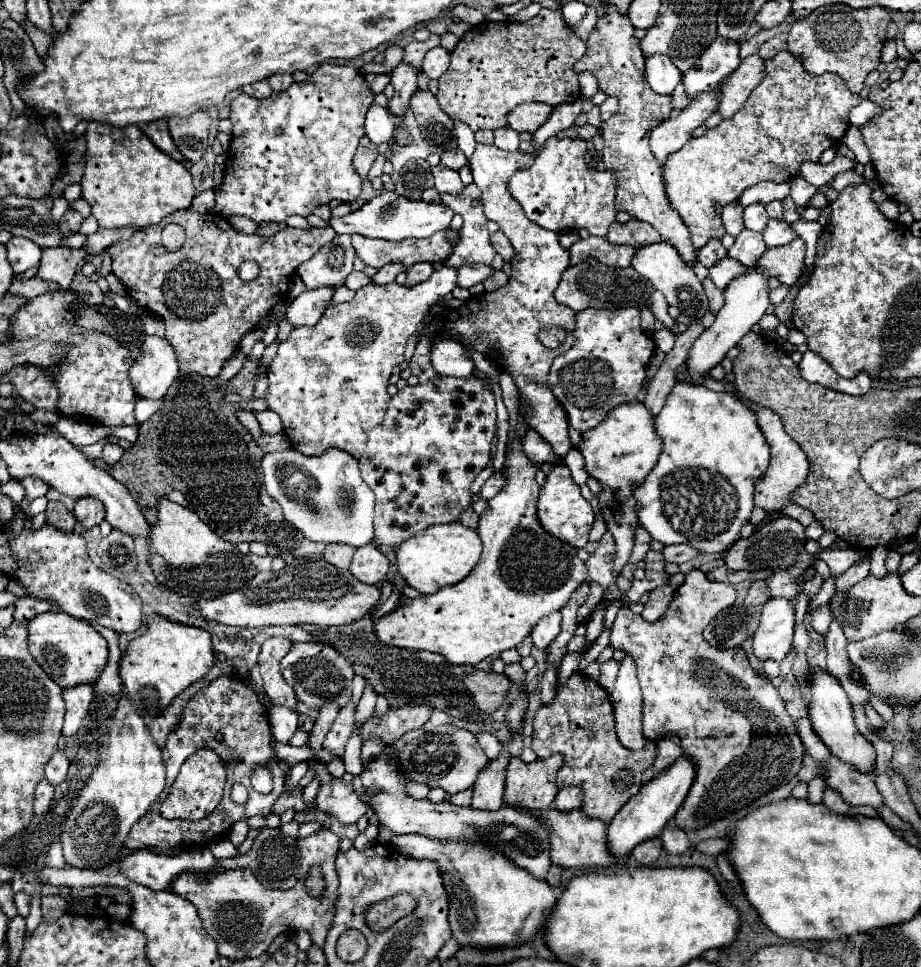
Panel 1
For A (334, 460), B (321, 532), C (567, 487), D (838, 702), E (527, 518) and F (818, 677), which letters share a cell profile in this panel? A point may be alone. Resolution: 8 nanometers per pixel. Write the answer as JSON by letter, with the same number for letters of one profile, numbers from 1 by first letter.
{"A":1,"B":1,"C":2,"D":3,"E":4,"F":3}

